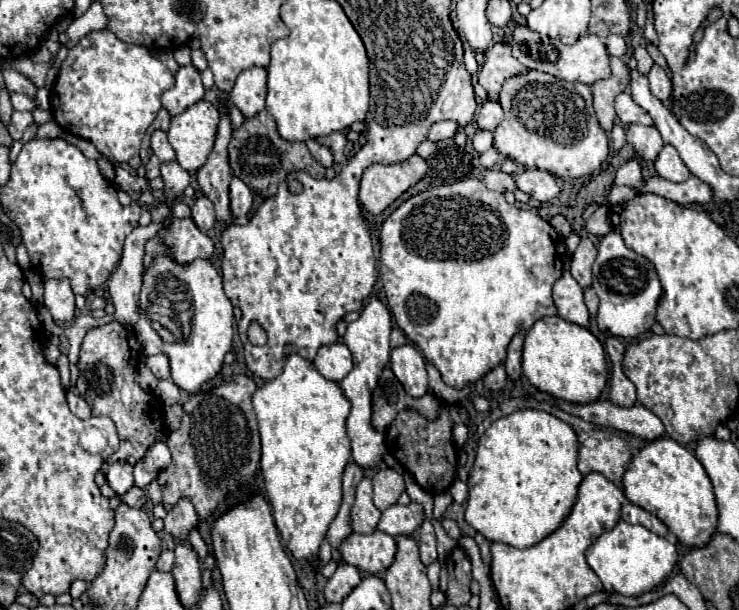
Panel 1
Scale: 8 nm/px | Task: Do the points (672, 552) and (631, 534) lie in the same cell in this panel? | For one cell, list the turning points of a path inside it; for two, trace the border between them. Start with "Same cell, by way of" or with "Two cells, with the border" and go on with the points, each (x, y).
Same cell, by way of (638, 542)

